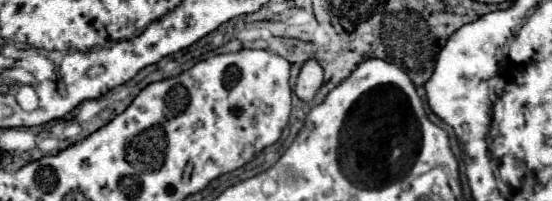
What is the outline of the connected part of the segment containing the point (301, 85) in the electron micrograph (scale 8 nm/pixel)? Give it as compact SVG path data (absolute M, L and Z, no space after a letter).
M316 59L306 61L300 69L298 79L296 79L296 87L294 87L296 95L302 101L310 101L322 85L322 75L324 75L324 69L320 67L320 63Z

